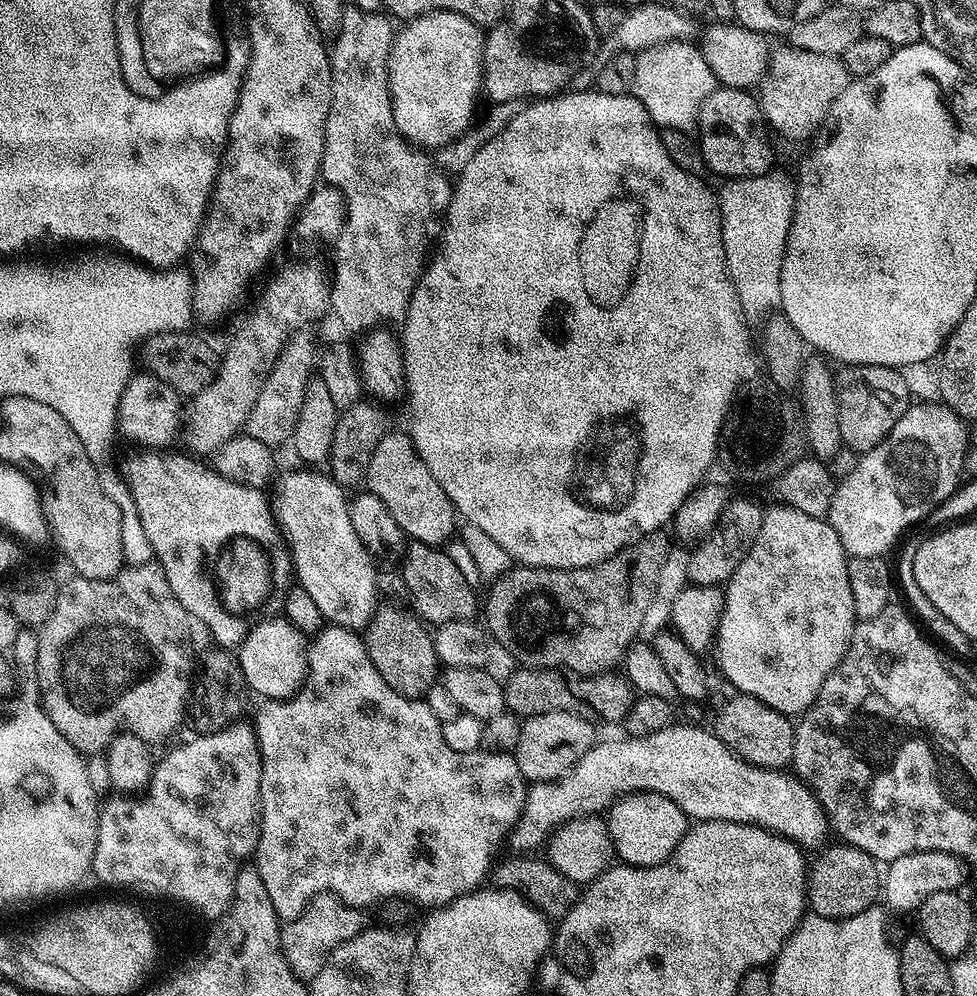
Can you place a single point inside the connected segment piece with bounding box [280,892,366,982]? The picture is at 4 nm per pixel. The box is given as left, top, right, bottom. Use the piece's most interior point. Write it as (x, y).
(307, 941)

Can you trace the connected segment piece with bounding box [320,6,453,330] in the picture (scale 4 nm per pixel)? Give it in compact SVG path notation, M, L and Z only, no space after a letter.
M345 7L340 35L335 37L333 44L336 45L330 48L332 101L324 127L324 157L320 163L320 176L325 185L337 188L348 203L344 225L334 240L336 265L330 268L330 308L346 327L363 330L373 329L379 325L376 324L379 320L400 322L408 315L410 298L429 255L428 247L432 239L434 244L442 228L441 217L436 217L436 200L432 196L448 198L453 189L450 180L432 165L428 157L431 155L417 150L396 130L388 80L388 52L394 37L391 22L380 10Z

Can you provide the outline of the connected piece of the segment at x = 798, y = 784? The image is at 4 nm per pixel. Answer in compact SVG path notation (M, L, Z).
M673 723L671 728L666 730L658 730L658 734L650 734L649 736L628 736L624 740L604 740L593 743L590 751L587 752L582 759L575 764L569 772L565 772L558 780L550 780L547 782L536 782L528 789L528 797L524 799L524 809L518 818L515 828L510 833L510 844L513 844L513 849L516 850L536 850L536 847L543 845L549 839L550 833L565 824L568 820L573 820L575 816L594 816L603 813L605 810L612 807L621 796L629 792L657 792L666 798L670 798L670 802L674 802L684 815L691 818L693 821L699 822L702 820L725 820L726 822L738 822L739 824L756 824L759 828L766 829L767 832L774 832L778 836L784 836L787 840L792 840L793 843L799 845L801 849L809 850L808 848L819 849L827 836L830 836L830 825L828 823L828 814L824 807L818 802L818 798L812 792L812 789L804 783L803 780L795 775L789 774L784 770L774 768L759 768L753 764L748 764L741 756L736 756L729 748L716 737L715 731L704 728L695 728L692 724Z

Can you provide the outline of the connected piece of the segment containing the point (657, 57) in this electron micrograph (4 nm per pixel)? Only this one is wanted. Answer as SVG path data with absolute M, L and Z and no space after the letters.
M667 40L636 56L634 86L631 95L646 106L650 118L660 128L677 128L683 132L695 129L700 119L700 107L718 87L706 58L699 47L688 40Z

